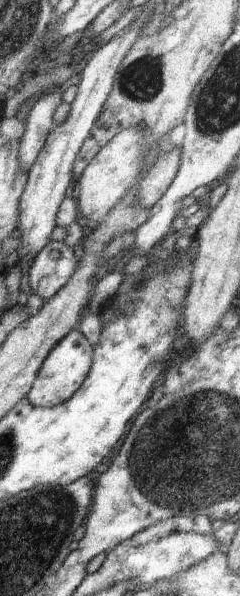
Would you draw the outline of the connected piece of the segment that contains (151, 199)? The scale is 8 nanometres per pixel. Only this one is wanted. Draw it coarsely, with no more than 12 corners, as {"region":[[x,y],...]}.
{"region":[[182,146],[156,159],[140,181],[138,206],[150,209],[177,175]]}

